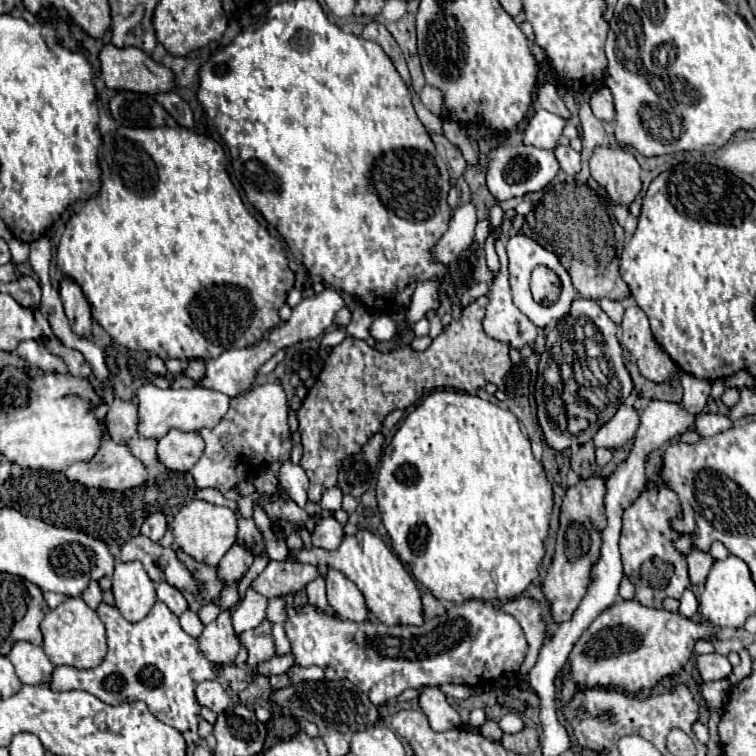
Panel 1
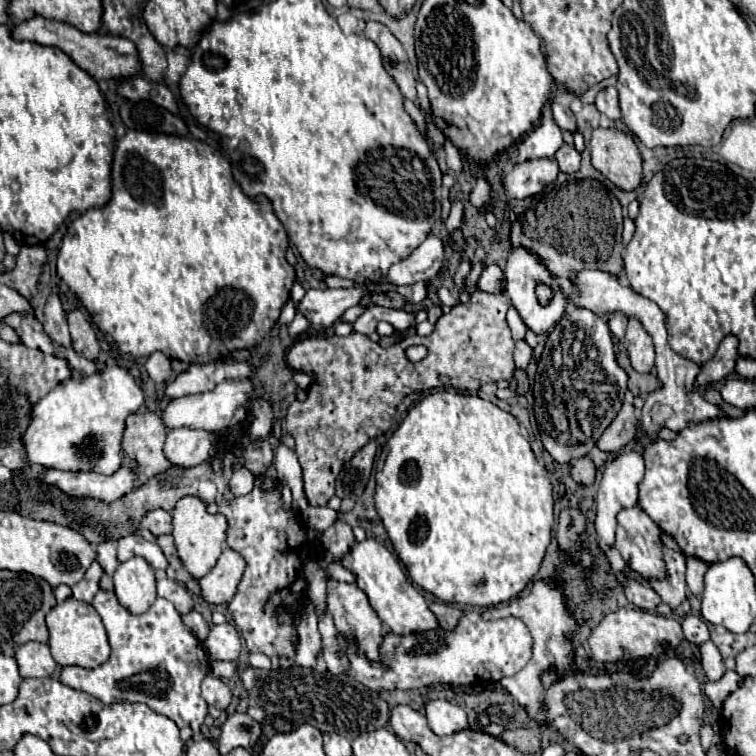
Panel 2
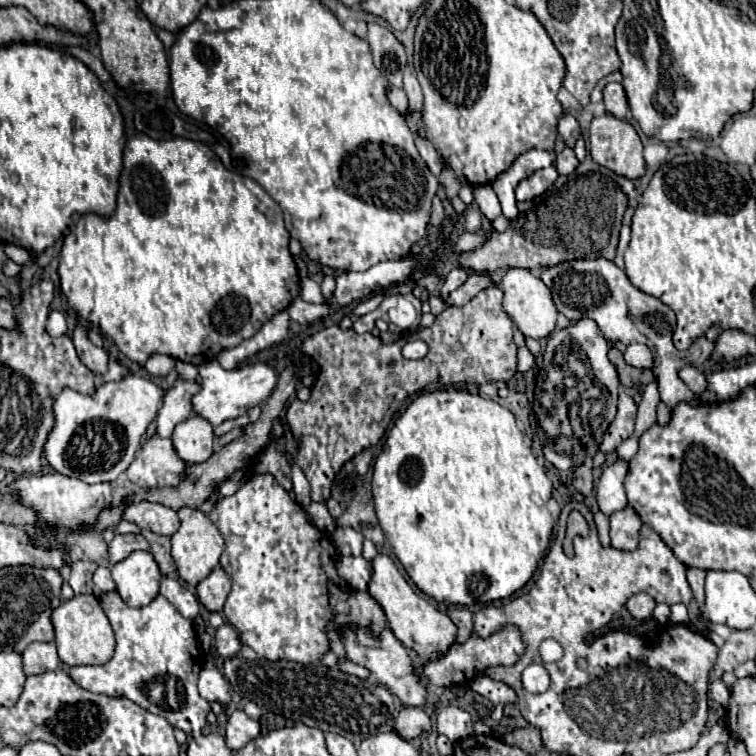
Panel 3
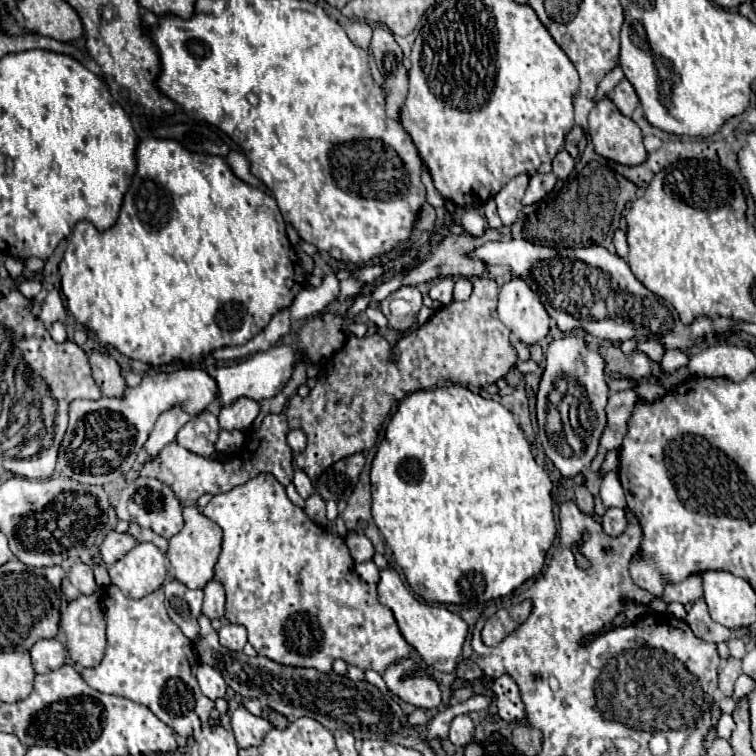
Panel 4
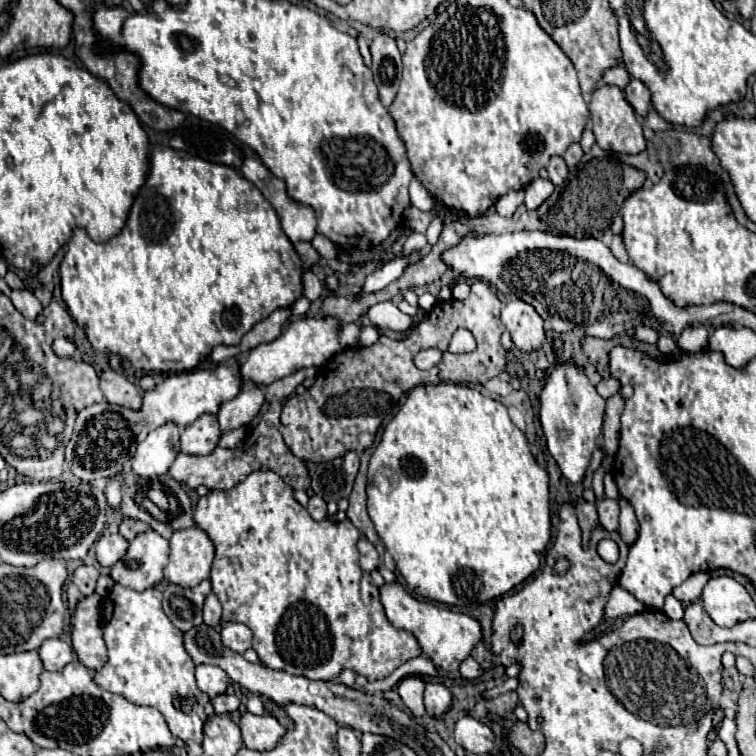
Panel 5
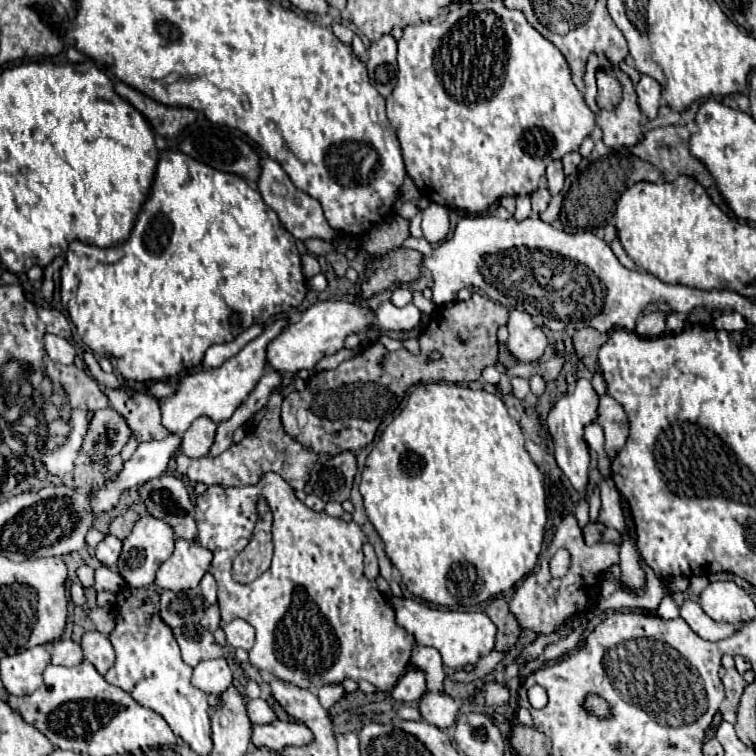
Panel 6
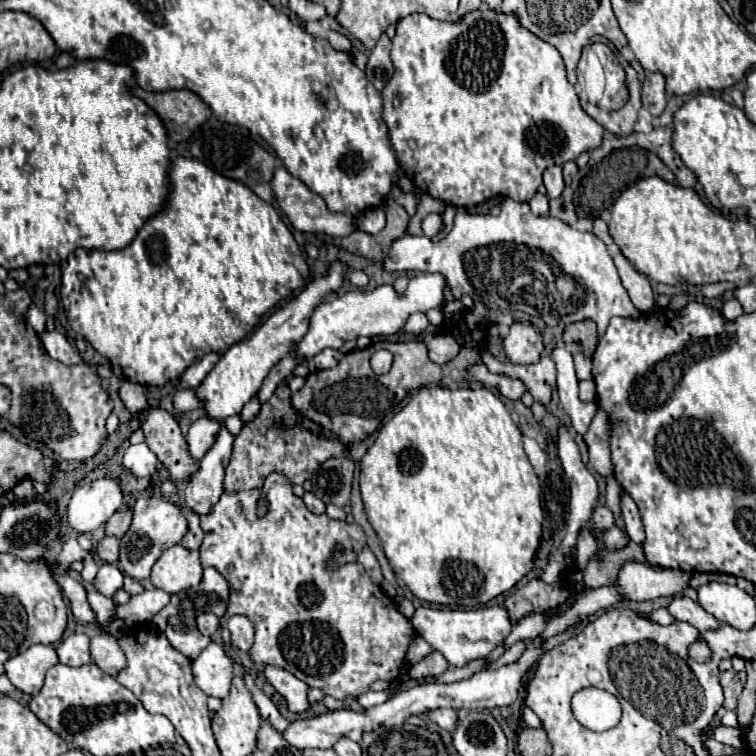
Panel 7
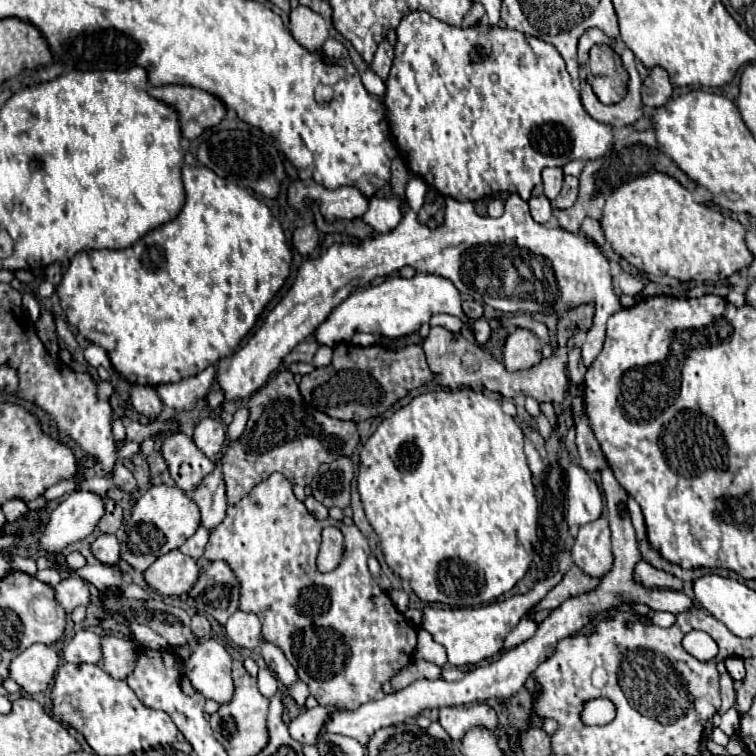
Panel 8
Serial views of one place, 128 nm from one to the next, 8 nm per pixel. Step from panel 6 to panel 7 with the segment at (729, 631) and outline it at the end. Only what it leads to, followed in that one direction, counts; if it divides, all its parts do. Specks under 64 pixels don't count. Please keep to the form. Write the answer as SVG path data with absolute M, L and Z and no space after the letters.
M676 596L670 606L668 606L670 614L676 618L676 620L684 620L692 626L696 626L700 632L706 632L706 630L718 630L722 624L712 616L708 614L698 602L690 600L688 596Z

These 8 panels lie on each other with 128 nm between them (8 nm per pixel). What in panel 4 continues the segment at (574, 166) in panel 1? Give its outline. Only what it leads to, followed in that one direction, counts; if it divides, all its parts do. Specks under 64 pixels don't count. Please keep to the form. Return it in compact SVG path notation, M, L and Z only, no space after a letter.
M560 150L552 162L552 166L554 166L552 172L556 174L556 178L566 178L574 170L574 164L576 164L576 160L566 150Z

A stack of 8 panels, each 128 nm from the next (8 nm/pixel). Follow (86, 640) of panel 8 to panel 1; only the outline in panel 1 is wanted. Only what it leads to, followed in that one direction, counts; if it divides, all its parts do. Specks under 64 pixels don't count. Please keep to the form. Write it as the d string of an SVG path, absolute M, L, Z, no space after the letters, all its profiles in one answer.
M16 642L8 654L8 660L16 668L16 676L22 684L42 684L54 670L54 664L46 658L44 650L30 642Z

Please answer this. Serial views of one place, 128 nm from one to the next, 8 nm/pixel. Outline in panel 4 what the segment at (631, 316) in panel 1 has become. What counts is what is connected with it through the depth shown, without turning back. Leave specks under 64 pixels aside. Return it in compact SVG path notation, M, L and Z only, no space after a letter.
M638 342L636 352L646 354L646 356L648 356L650 360L654 360L654 362L660 362L660 360L662 360L662 356L664 356L662 344L658 344L658 342Z

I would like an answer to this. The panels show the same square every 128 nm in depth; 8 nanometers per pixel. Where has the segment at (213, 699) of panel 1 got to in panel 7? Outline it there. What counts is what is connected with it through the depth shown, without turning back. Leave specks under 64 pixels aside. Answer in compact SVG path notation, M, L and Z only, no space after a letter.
M210 642L206 650L192 662L194 682L208 696L224 698L230 692L232 660L226 656L224 646Z

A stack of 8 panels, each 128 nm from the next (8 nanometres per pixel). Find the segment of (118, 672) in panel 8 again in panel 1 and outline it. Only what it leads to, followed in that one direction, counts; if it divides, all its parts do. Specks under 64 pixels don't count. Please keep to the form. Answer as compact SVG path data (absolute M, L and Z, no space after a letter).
M66 598L58 608L46 612L40 624L44 636L44 652L54 666L94 668L106 656L106 628L96 610L88 608L82 598Z

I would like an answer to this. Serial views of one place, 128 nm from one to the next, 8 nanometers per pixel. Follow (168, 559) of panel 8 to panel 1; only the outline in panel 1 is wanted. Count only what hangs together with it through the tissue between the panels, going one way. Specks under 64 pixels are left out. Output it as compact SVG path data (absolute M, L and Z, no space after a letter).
M192 500L174 516L174 542L186 554L194 556L198 562L204 562L208 566L216 566L222 560L222 556L232 548L232 544L236 544L236 540L236 514L226 506L216 506L204 500Z

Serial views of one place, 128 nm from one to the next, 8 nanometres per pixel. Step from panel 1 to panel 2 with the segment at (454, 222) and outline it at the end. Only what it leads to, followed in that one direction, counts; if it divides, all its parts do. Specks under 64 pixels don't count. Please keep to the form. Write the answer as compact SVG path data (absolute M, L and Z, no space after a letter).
M430 234L410 258L394 264L388 270L386 280L392 284L416 284L416 282L426 282L436 276L436 272L444 264L444 242Z

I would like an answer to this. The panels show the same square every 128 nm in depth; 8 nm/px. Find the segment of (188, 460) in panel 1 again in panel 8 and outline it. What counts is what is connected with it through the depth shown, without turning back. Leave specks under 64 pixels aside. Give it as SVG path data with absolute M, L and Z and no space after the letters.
M202 418L196 428L194 428L194 444L198 446L198 450L208 456L208 458L216 458L224 446L226 440L226 430L222 426L222 422L214 420L214 418Z

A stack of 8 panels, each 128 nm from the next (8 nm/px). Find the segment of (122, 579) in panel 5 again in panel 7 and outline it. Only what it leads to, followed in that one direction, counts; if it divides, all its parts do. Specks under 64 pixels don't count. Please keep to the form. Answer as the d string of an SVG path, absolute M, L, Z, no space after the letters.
M156 496L140 498L134 506L132 526L120 542L120 560L118 562L124 570L124 574L128 574L136 580L146 580L150 576L152 566L162 556L162 552L172 548L174 544L178 544L182 540L182 536L186 534L186 530L188 530L188 522L174 504L162 502L162 498L156 498Z

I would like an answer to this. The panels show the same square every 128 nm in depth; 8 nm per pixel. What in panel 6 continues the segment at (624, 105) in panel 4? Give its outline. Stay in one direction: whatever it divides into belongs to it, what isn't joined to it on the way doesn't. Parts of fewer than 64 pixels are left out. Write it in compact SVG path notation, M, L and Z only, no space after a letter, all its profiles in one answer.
M642 76L640 82L636 84L636 94L638 94L638 106L642 114L646 114L650 120L656 118L658 108L660 108L660 86L654 78Z

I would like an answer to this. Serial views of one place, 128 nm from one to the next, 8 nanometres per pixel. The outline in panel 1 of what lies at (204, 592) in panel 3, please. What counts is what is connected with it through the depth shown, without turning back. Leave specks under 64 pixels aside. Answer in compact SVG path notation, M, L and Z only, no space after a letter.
M234 544L218 564L218 576L224 582L236 582L252 566L252 562L254 562L254 554L246 546Z

